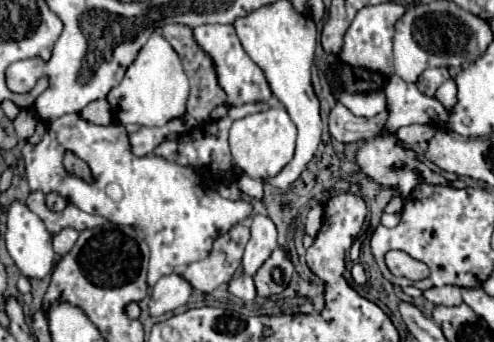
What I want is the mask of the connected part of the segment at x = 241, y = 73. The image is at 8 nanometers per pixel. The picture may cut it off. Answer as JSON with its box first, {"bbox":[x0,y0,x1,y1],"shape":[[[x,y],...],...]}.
{"bbox":[194,25,272,107],"shape":[[[200,25],[200,27],[194,27],[194,39],[210,55],[210,59],[214,63],[218,83],[226,93],[226,103],[224,103],[226,107],[236,107],[242,103],[268,101],[272,97],[262,69],[242,49],[242,43],[234,31],[234,25]]]}

